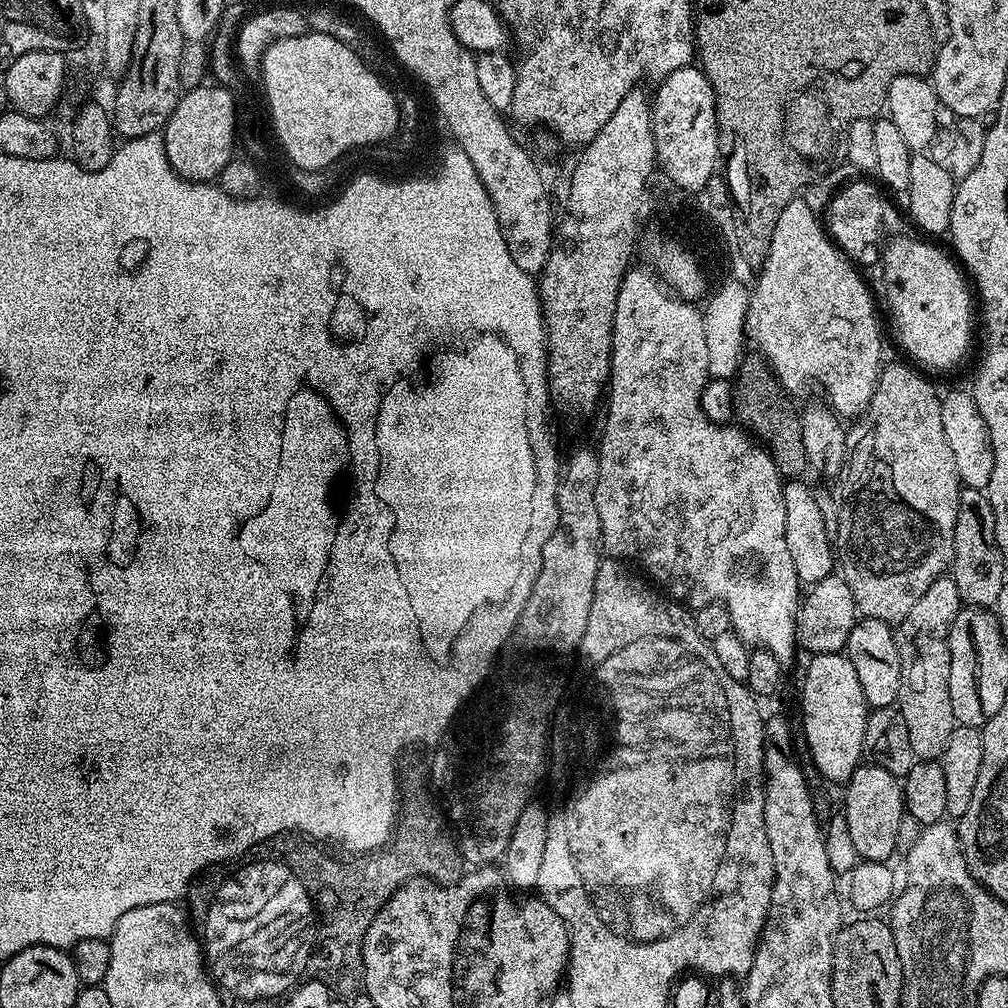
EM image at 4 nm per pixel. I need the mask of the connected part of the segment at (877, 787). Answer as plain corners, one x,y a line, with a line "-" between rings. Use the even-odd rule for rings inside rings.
868,762
852,773
843,792
842,813
859,859
887,861
889,859
887,856
896,852
895,838
898,837
899,819
906,812
901,781
888,773
886,769

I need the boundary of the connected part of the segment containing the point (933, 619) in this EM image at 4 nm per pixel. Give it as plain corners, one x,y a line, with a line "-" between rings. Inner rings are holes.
945,574
914,602
910,614
902,618
895,629
896,645
902,662
902,682
898,690
898,707
902,718
906,718
906,731
910,734
910,746
917,758
922,760
939,761
946,750
946,742
950,742
950,734
958,726
954,718
954,710
950,706
950,646
948,631
954,618
960,613
962,601
958,594
958,586
951,575

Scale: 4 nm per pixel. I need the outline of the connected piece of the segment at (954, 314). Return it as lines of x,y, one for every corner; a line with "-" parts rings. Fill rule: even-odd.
896,236
886,244
883,245
884,292
888,295
888,308
892,311
892,320
896,323
901,346
917,360
917,365
925,364
920,365
925,369
952,368
955,364
962,363
968,347
972,344
972,304
974,308
973,293
970,288
968,293
968,288
964,285
965,273
947,251
944,253
932,244
911,240
908,236

